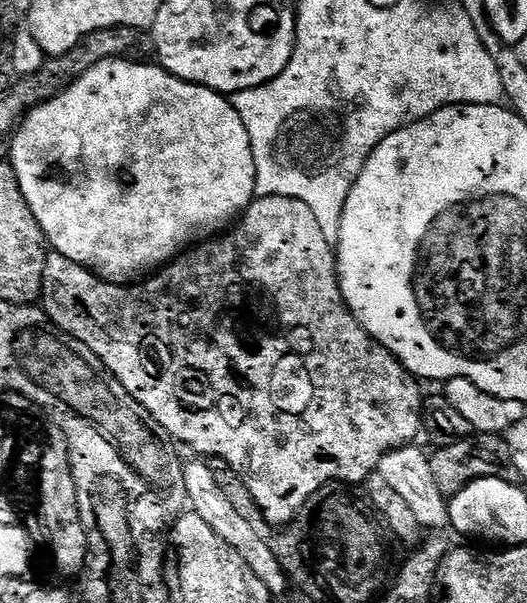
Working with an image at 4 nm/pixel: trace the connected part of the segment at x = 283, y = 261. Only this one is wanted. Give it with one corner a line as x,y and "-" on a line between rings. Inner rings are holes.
258,196
225,234
191,247
141,282
112,284
89,268
51,251
44,266
40,307
53,324
60,326
60,330
84,342
84,346
88,346
92,354
103,360
107,370
122,383
124,390
128,390
128,394
132,394
132,398
136,398
136,402
140,402
140,406
144,406
144,410
148,410
152,418
156,418
156,422
164,426
164,430
174,441
182,446
187,444
199,457
219,456
246,483
255,506
270,524
289,525
295,519
294,512
300,511
302,507
305,509
309,505
310,496
326,484
341,482
346,486
361,485
373,472
377,472
378,463
386,457
387,452
417,441
414,439
417,438
418,431
421,433
424,428
423,385
406,371
405,366
379,340
373,340
366,333
361,322
346,307
346,299
338,289
335,245
324,238
320,222
316,222
316,214
312,214
310,207
304,206
300,198

